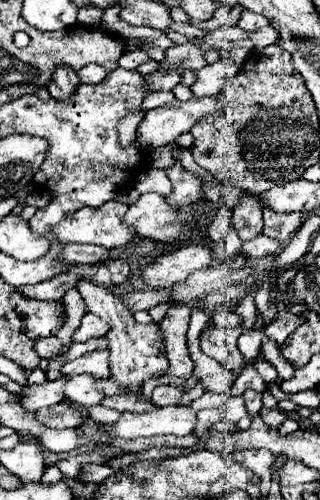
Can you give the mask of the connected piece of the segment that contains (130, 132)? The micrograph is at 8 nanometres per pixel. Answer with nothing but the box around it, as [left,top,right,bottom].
[120,113,142,143]

